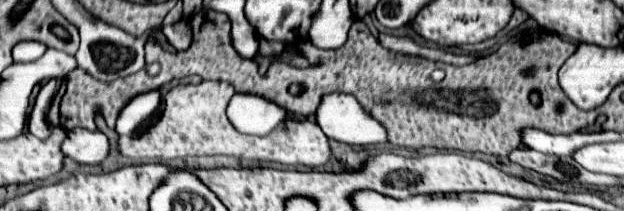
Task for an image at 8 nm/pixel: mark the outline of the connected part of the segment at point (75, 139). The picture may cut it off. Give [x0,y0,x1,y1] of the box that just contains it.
[62,129,110,165]

